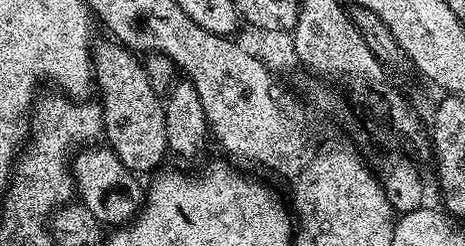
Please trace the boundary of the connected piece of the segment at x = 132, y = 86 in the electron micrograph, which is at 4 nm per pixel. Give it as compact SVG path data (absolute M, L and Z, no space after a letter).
M97 39L92 48L94 84L100 88L98 103L104 109L104 135L107 147L127 168L137 174L152 174L169 155L166 118L162 98L150 86L141 57L115 39Z

